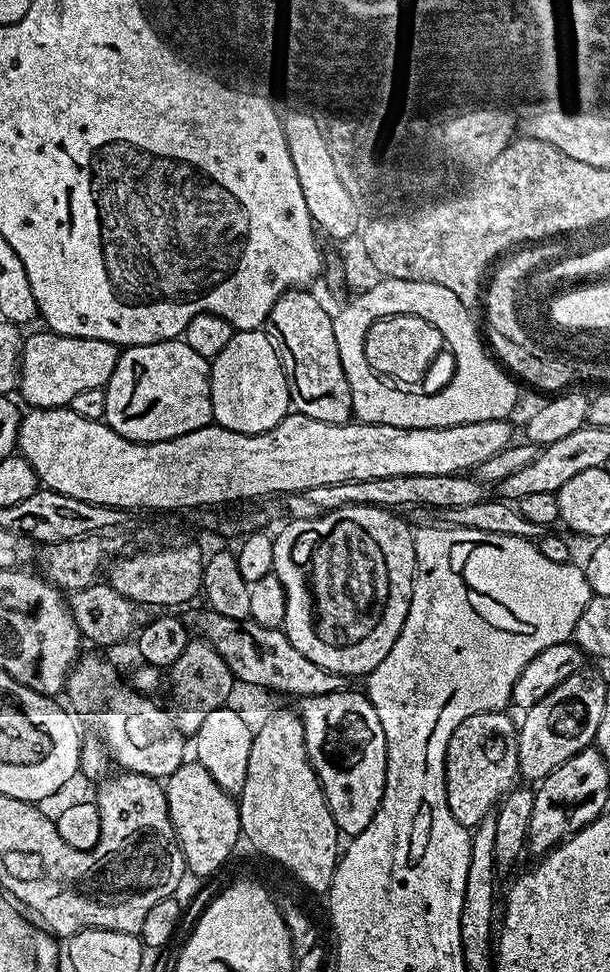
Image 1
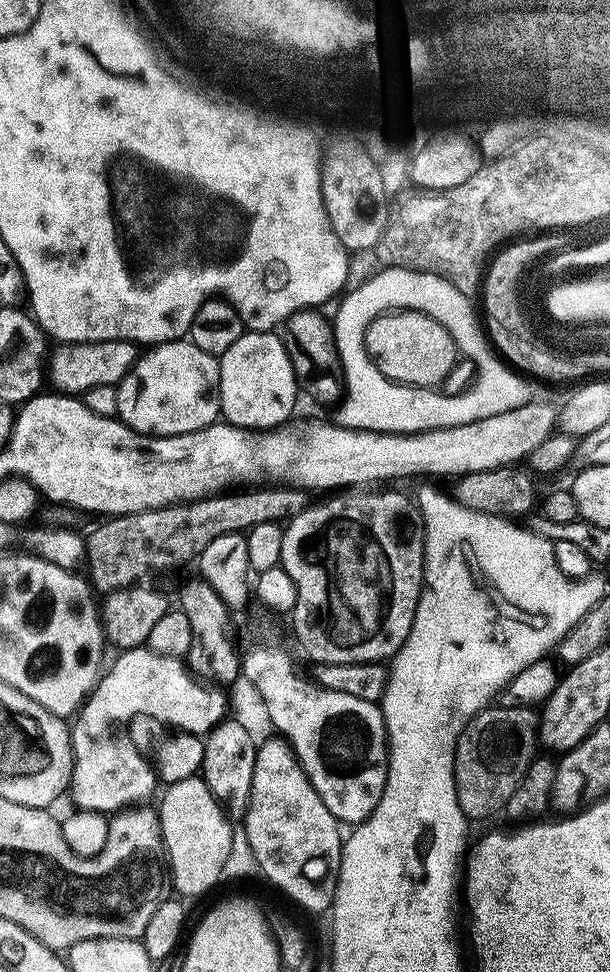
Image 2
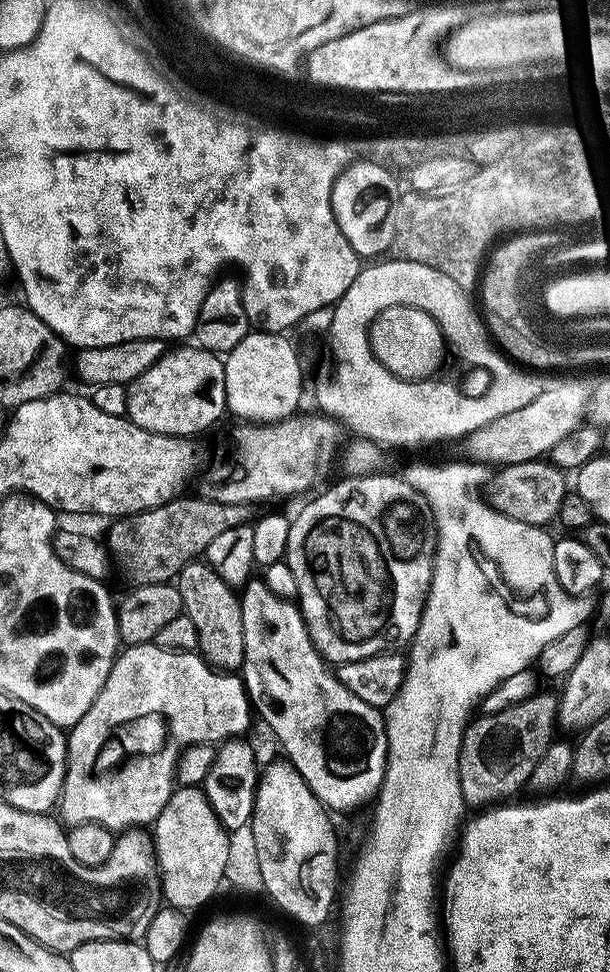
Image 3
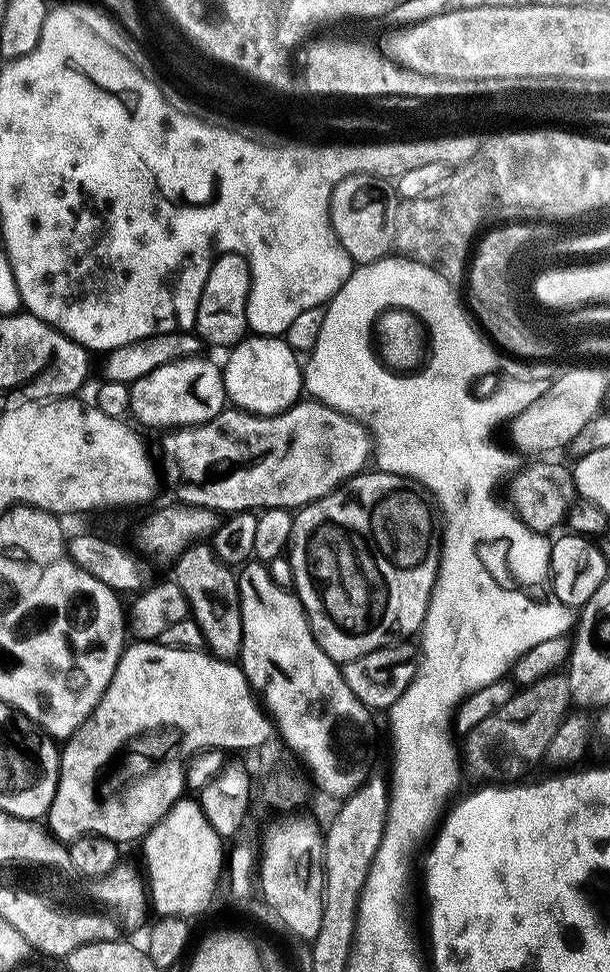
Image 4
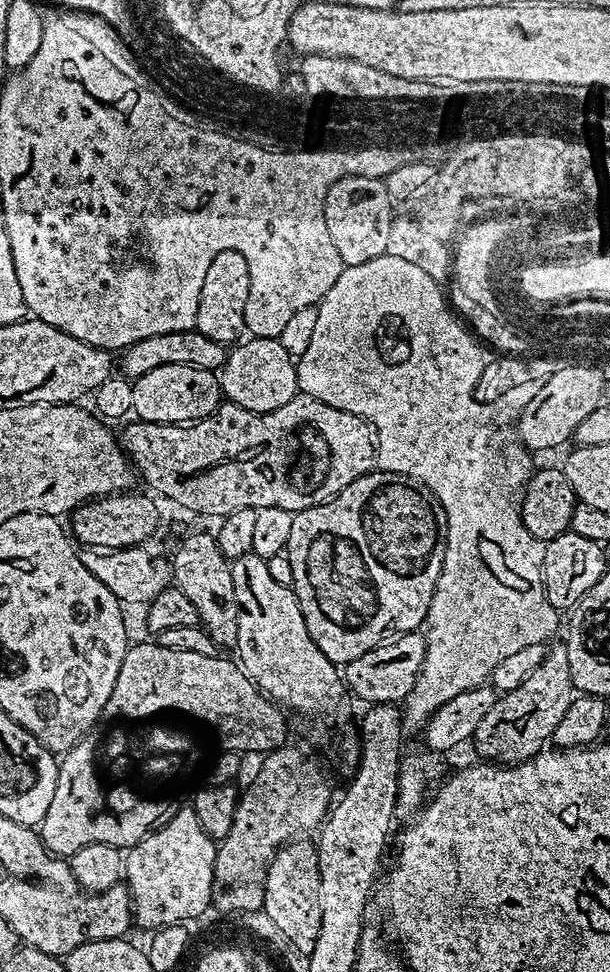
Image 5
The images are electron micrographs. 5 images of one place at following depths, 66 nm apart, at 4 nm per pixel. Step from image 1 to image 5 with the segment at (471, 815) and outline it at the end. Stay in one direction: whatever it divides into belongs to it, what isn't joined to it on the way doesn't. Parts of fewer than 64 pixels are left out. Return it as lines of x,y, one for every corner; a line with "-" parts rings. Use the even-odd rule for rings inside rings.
560,646
553,652
549,651
544,661
517,689
505,692
497,698
494,706
490,706
490,714
486,714
482,722
478,722
470,741
471,747
476,747
476,752
480,755
477,757
481,761
497,766
511,766
521,764
523,760
532,760
539,752
545,751
558,722
562,722
562,714
566,714
573,699
568,649

